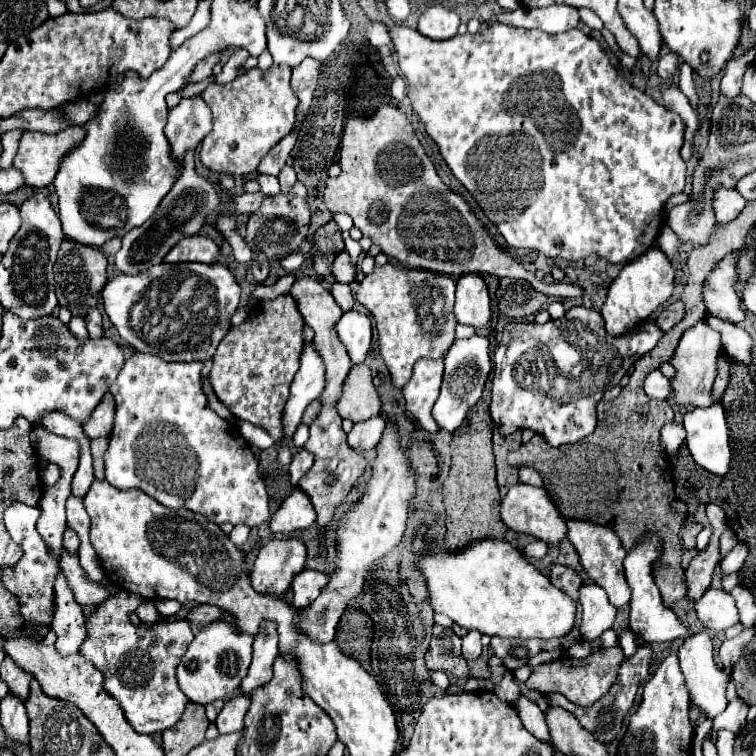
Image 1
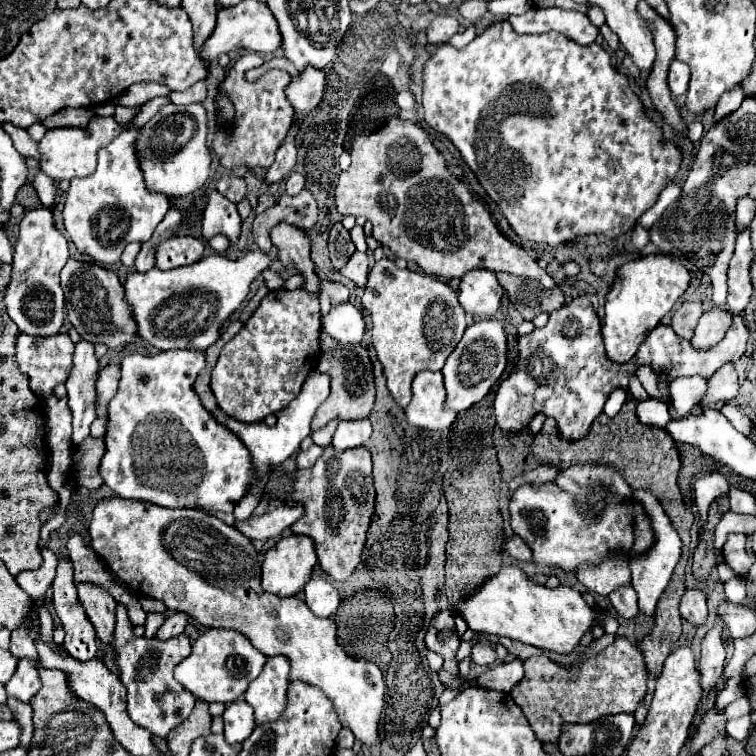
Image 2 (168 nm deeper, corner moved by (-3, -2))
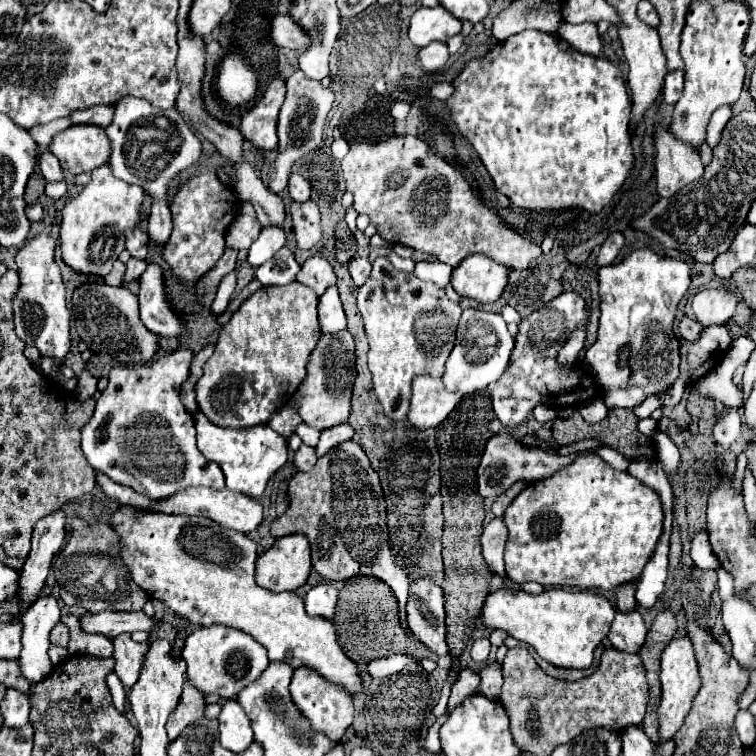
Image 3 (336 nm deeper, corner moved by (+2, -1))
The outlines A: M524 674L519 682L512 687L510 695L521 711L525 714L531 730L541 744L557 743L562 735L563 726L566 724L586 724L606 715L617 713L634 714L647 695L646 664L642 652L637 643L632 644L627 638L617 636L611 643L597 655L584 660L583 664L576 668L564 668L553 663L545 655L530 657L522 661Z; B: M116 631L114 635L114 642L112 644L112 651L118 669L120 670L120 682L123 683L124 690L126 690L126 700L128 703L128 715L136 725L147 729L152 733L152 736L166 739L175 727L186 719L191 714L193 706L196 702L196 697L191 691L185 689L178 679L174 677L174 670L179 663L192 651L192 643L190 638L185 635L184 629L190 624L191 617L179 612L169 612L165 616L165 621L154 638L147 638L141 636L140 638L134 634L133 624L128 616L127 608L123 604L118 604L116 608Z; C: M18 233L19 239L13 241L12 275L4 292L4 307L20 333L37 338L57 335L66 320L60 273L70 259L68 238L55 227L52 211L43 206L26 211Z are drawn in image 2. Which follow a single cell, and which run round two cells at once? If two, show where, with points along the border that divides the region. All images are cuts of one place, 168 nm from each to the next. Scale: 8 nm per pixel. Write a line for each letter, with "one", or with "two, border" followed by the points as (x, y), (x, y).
A: one
B: two, border (183, 634), (181, 633), (166, 639), (154, 638)
C: one

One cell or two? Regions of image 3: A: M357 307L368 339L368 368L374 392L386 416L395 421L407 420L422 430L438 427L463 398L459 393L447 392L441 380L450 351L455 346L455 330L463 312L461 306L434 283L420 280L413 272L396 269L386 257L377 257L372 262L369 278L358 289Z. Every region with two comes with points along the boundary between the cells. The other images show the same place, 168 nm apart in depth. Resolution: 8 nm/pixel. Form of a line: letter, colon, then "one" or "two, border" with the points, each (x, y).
A: two, border (440, 378), (419, 374), (412, 380), (410, 383), (409, 410), (406, 414), (406, 419)

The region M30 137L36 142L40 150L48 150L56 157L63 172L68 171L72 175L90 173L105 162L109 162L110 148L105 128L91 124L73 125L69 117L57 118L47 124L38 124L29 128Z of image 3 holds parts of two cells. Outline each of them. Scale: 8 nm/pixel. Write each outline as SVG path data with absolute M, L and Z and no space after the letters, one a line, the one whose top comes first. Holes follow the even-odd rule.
M67 116L57 118L56 120L53 120L53 122L48 122L47 124L31 126L31 128L29 128L29 133L30 137L34 139L34 142L36 142L37 148L40 148L40 150L48 150L50 141L52 141L54 135L72 125L72 121L70 121Z
M91 124L72 125L55 134L50 141L49 149L56 157L63 172L68 171L72 175L90 173L105 162L109 162L110 148L105 128Z

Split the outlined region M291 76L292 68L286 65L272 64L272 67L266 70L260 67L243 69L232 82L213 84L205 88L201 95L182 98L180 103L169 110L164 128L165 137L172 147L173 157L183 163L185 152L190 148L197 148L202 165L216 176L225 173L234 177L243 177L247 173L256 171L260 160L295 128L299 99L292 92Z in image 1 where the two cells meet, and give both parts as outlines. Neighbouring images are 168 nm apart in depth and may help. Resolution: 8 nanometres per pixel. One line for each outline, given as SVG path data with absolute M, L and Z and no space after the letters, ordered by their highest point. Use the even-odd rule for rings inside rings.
M286 65L262 70L260 67L243 69L234 81L213 84L201 93L211 109L213 126L200 142L199 160L205 169L218 175L225 173L243 177L256 171L260 160L270 149L290 134L296 124L299 99L291 89L292 68Z
M201 95L182 98L180 103L169 110L164 128L173 157L178 162L185 162L185 152L190 148L198 149L212 126L211 109Z

